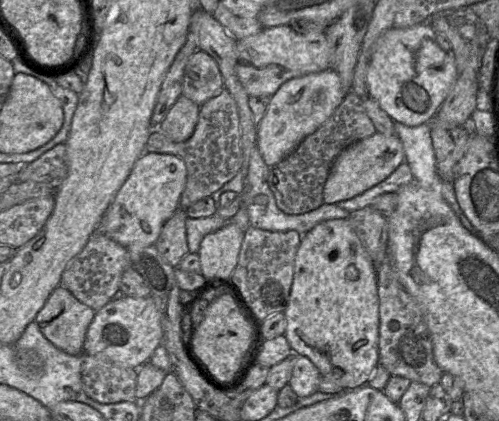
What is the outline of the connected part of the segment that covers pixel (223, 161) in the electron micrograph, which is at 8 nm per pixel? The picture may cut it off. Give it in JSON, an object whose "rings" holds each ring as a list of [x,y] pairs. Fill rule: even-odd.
{"rings":[[[224,88],[217,96],[202,104],[195,130],[185,142],[173,142],[159,128],[153,128],[146,144],[146,151],[172,154],[185,162],[187,179],[179,208],[187,210],[195,202],[211,196],[233,179],[242,166],[240,123],[234,98]]]}

